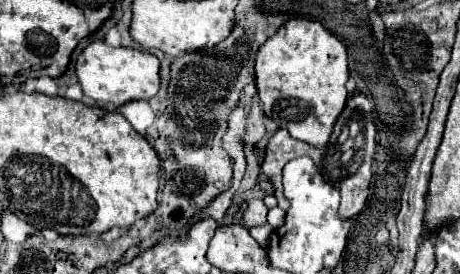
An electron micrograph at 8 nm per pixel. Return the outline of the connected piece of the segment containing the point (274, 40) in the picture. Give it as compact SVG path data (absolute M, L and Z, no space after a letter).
M290 19L284 23L260 49L254 61L254 79L258 97L262 103L262 111L268 119L272 119L278 127L284 127L290 137L304 141L312 147L324 147L330 139L332 127L338 115L344 109L348 99L346 81L348 81L348 55L346 47L320 23L308 19Z

